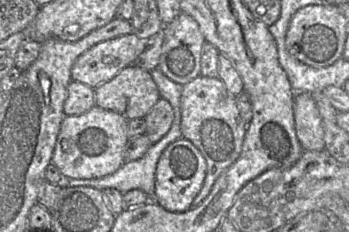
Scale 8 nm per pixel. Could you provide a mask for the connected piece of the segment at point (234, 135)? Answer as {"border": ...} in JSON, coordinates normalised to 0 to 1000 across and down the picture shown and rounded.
{"border":[[[570,323],[524,366],[516,457],[521,591],[547,608],[570,642],[593,703],[593,750],[582,802],[550,875],[550,892],[567,892],[599,841],[633,746],[685,677],[708,534],[685,487],[676,418],[650,392],[628,332],[602,336]]]}

